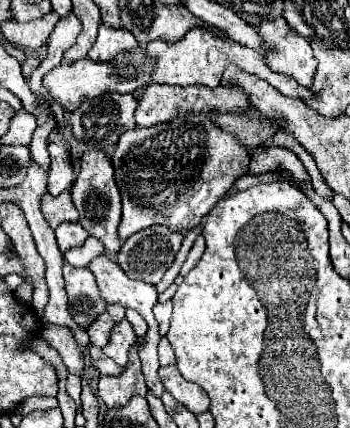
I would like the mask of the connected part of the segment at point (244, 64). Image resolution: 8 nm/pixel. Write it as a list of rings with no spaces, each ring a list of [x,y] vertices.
[[[195,28],[195,30],[189,30],[185,34],[185,38],[177,44],[166,44],[166,42],[157,40],[150,42],[145,46],[145,54],[147,58],[155,58],[155,68],[151,72],[151,80],[147,84],[141,84],[133,96],[137,100],[141,100],[143,92],[147,86],[151,84],[173,84],[173,86],[191,86],[191,84],[203,84],[203,86],[209,86],[209,88],[217,88],[219,82],[221,82],[221,76],[223,76],[223,70],[229,66],[229,64],[235,64],[239,66],[243,72],[249,72],[249,74],[255,74],[257,78],[263,78],[265,82],[269,82],[273,88],[277,88],[281,94],[285,96],[291,96],[291,98],[301,98],[301,100],[307,100],[307,98],[315,98],[315,94],[311,94],[311,88],[305,88],[305,86],[299,86],[293,78],[285,76],[285,74],[277,74],[273,70],[267,68],[265,60],[251,48],[243,46],[243,44],[231,44],[231,42],[225,42],[221,38],[215,38],[211,32],[203,30],[203,28]]]

